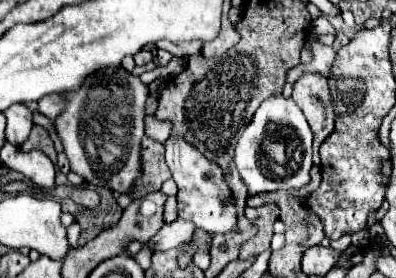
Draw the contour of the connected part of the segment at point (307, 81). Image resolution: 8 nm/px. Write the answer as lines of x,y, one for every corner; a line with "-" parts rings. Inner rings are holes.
303,74
293,88
293,100
303,110
311,130
313,130
313,162
321,164
319,146
333,132
335,114
331,104
331,92
327,86
327,78
321,74

